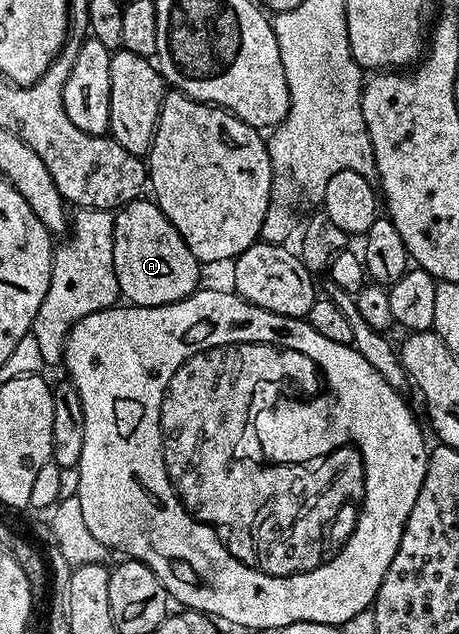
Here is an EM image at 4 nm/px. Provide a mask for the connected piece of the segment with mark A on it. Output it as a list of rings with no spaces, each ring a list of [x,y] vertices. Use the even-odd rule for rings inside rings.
[[[139,198],[131,204],[124,204],[117,209],[114,217],[114,265],[118,290],[126,296],[131,305],[140,308],[155,308],[182,300],[192,295],[199,287],[198,271],[200,261],[194,257],[192,250],[184,242],[184,238],[172,226],[172,222],[158,209],[157,203],[150,198]]]

